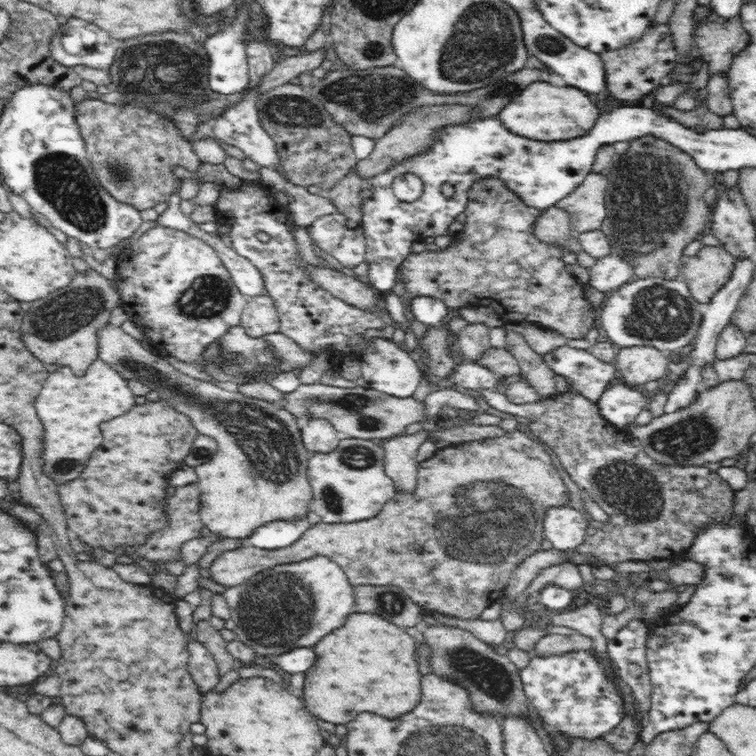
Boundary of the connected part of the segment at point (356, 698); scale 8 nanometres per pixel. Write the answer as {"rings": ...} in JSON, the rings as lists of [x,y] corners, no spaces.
{"rings":[[[350,613],[346,617],[346,624],[342,628],[338,628],[336,632],[332,632],[332,636],[324,636],[324,640],[320,640],[320,644],[314,646],[314,652],[316,652],[316,662],[314,662],[314,666],[311,666],[305,672],[304,704],[306,704],[308,712],[312,712],[314,716],[322,718],[325,722],[332,722],[335,725],[346,724],[360,712],[374,712],[374,714],[380,714],[380,716],[386,716],[386,718],[396,718],[396,716],[402,716],[402,714],[410,712],[420,702],[420,672],[418,672],[418,666],[414,662],[414,640],[412,640],[411,635],[402,631],[400,626],[388,622],[378,615],[372,613]]]}

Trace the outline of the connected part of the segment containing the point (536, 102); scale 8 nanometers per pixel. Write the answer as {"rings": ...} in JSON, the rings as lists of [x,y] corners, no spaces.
{"rings":[[[534,82],[526,86],[526,90],[522,90],[516,100],[501,108],[496,118],[500,119],[504,128],[512,134],[551,143],[554,140],[570,140],[586,134],[598,118],[598,106],[578,88]]]}

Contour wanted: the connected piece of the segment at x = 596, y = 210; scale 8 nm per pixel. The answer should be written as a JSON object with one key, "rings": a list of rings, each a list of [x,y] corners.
{"rings":[[[603,173],[585,175],[584,182],[576,186],[556,206],[568,213],[576,233],[595,231],[601,228],[607,215],[605,194],[607,177]]]}

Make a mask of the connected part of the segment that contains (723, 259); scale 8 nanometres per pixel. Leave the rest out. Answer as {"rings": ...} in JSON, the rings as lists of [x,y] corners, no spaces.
{"rings":[[[703,245],[694,256],[683,258],[679,278],[688,285],[692,298],[704,307],[716,292],[728,282],[733,268],[734,257],[723,246]]]}

